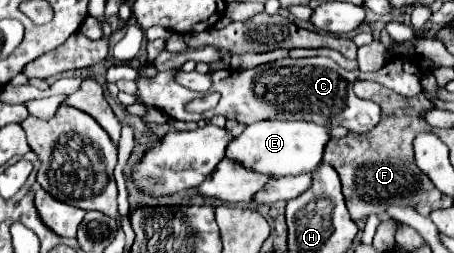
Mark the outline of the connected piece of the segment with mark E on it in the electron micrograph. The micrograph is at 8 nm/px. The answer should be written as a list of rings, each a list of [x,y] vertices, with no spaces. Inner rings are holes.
[[[258,121],[246,127],[246,131],[230,143],[226,157],[234,157],[242,161],[242,165],[250,169],[258,169],[260,173],[274,173],[274,177],[294,175],[294,173],[312,173],[318,169],[322,161],[322,151],[330,141],[330,133],[322,125],[314,125],[312,121]]]

